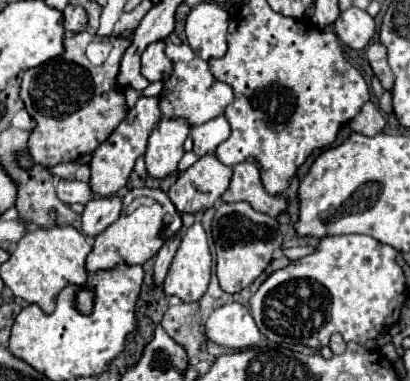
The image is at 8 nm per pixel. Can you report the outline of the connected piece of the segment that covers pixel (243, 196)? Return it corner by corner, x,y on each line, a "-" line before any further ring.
241,162
233,168
233,178
223,194
225,202
249,202
257,212
277,216
287,208
287,202
281,196
271,196
265,192
259,168
253,162

